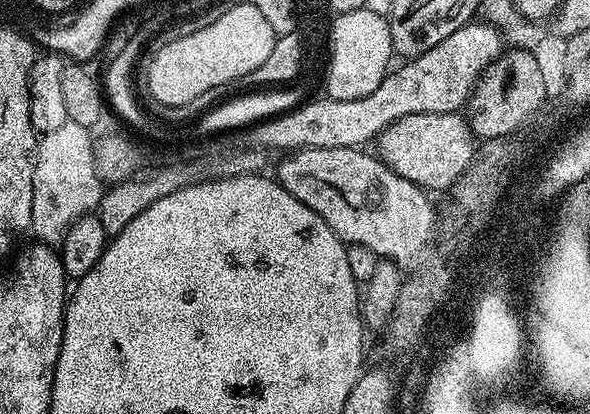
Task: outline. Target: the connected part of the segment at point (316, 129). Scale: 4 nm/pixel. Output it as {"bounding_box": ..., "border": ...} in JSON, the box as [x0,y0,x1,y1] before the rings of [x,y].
{"bounding_box":[249,23,504,151],"border":[[[471,23],[460,27],[456,31],[452,31],[452,35],[448,35],[448,39],[444,39],[444,43],[436,43],[436,47],[432,47],[419,57],[409,58],[398,70],[395,68],[393,71],[387,72],[386,78],[380,83],[380,87],[376,87],[376,91],[372,91],[372,95],[364,95],[364,99],[332,99],[325,95],[315,96],[308,102],[303,103],[303,106],[298,109],[298,113],[291,108],[287,108],[284,113],[279,117],[267,116],[265,119],[257,122],[249,130],[251,146],[257,147],[263,151],[271,151],[270,149],[286,149],[282,151],[293,151],[295,149],[323,149],[324,147],[352,147],[357,149],[359,147],[366,147],[377,138],[378,134],[383,133],[392,123],[396,123],[396,119],[404,119],[404,115],[424,115],[425,113],[456,113],[459,112],[469,102],[471,93],[474,92],[474,88],[478,86],[478,80],[485,73],[487,67],[496,60],[497,57],[501,57],[504,52],[504,46],[502,46],[503,34],[500,32],[498,26],[489,23]]]}

